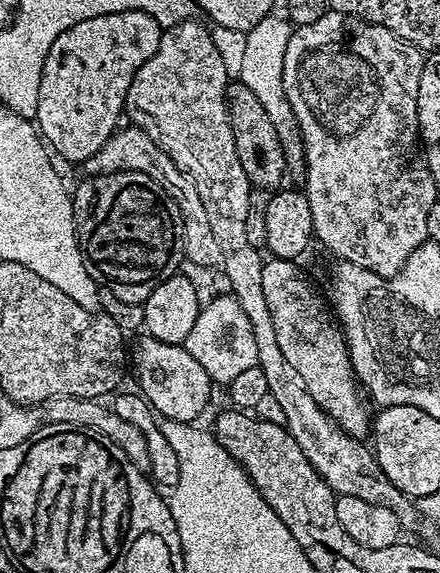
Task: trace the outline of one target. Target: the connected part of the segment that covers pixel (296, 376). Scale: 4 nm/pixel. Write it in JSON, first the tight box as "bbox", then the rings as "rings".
{"bbox":[124,20,418,527],"rings":[[[199,20],[183,21],[174,27],[163,30],[160,34],[158,51],[142,63],[142,67],[134,75],[134,79],[128,88],[128,94],[124,100],[126,117],[137,129],[146,131],[150,139],[176,166],[184,170],[196,183],[196,190],[206,207],[206,215],[210,215],[210,227],[214,236],[218,238],[218,247],[222,251],[222,270],[228,276],[227,288],[231,296],[246,311],[246,319],[250,319],[255,335],[255,343],[258,347],[258,359],[256,364],[266,375],[266,387],[270,401],[280,408],[279,416],[286,426],[288,433],[294,435],[294,439],[300,447],[306,459],[310,459],[312,466],[326,479],[326,483],[337,495],[354,495],[358,499],[366,499],[366,503],[378,503],[390,511],[400,522],[401,526],[408,527],[418,521],[415,504],[405,497],[403,491],[394,487],[390,479],[382,471],[382,467],[376,462],[376,454],[372,452],[363,440],[357,439],[353,434],[345,433],[337,422],[327,417],[314,403],[312,389],[304,382],[304,377],[298,370],[292,369],[290,362],[284,358],[284,349],[276,338],[277,318],[270,315],[270,307],[266,295],[262,295],[262,267],[264,261],[260,257],[261,250],[251,245],[248,241],[247,215],[253,212],[251,197],[254,194],[254,186],[248,181],[246,171],[242,171],[242,159],[238,159],[238,147],[234,143],[234,131],[228,118],[228,103],[226,94],[230,84],[230,78],[226,71],[226,63],[222,63],[222,55],[218,55],[218,47],[214,47],[214,39],[207,24],[199,25]]]}

